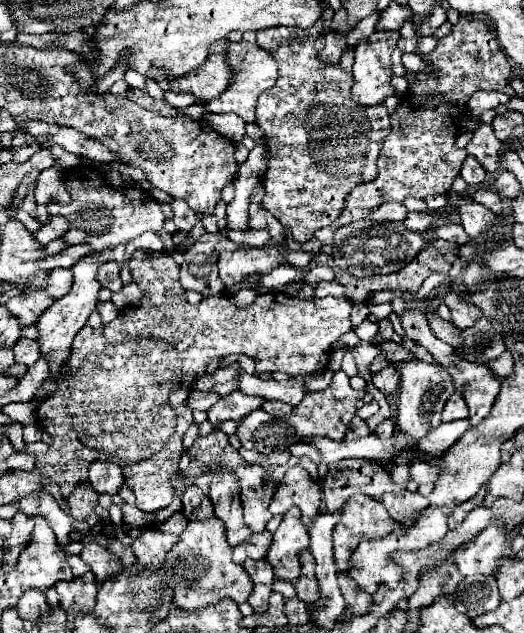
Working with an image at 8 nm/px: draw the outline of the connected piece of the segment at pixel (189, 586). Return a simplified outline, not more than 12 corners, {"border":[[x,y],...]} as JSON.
{"border":[[221,519],[191,521],[169,551],[173,603],[189,611],[253,583]]}

